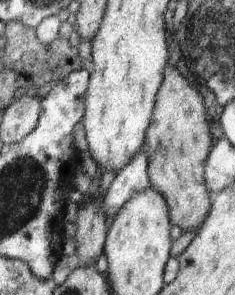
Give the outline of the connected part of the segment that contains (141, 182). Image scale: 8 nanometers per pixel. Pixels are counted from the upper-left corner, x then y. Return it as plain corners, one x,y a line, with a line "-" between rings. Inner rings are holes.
142,145
128,165
118,171
102,196
102,211
106,213
106,217
115,215
134,193
140,193
148,187
151,187
148,175
148,153
146,153
146,145

